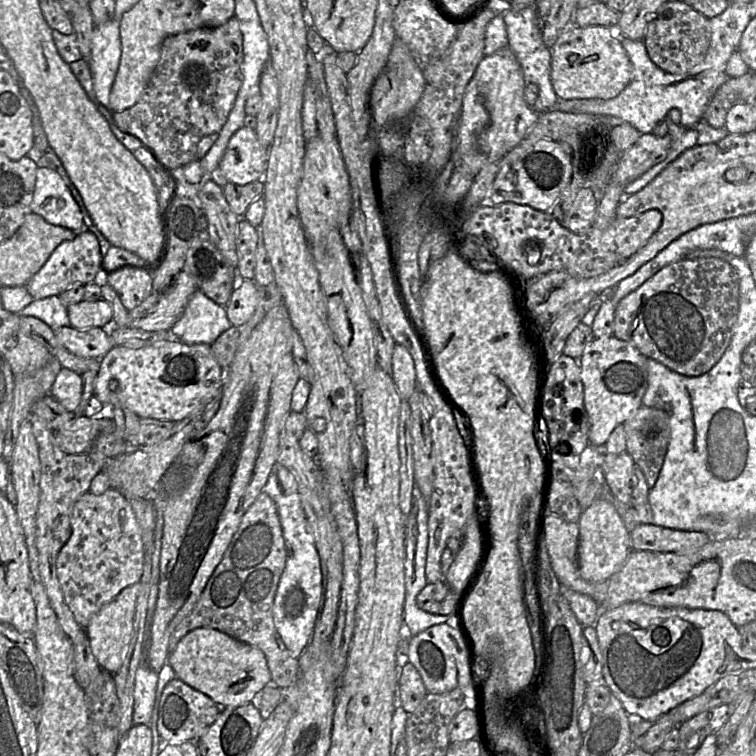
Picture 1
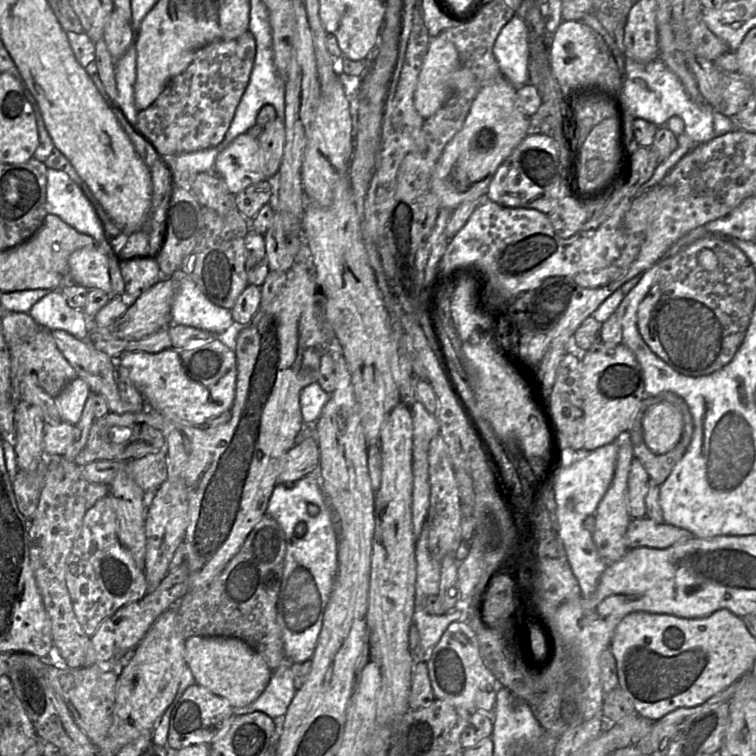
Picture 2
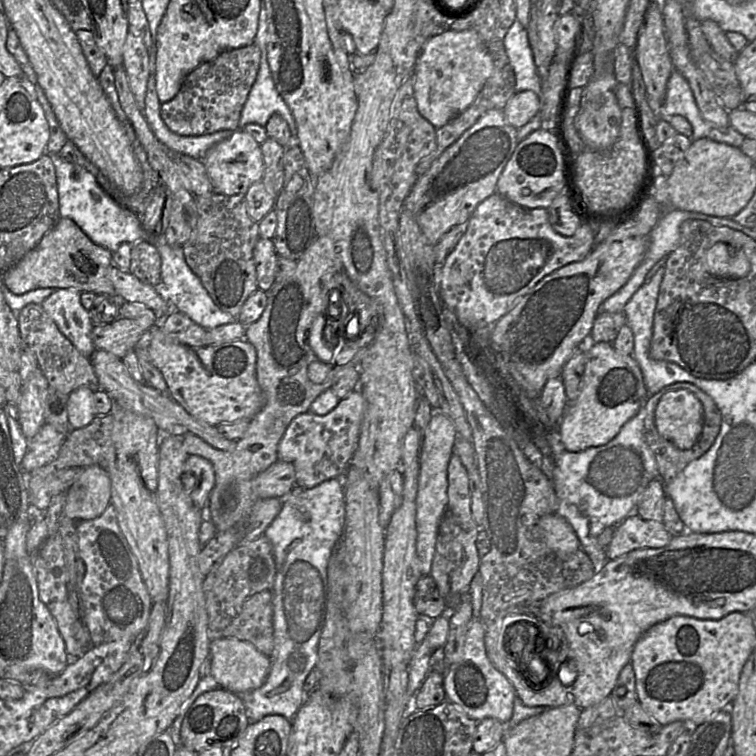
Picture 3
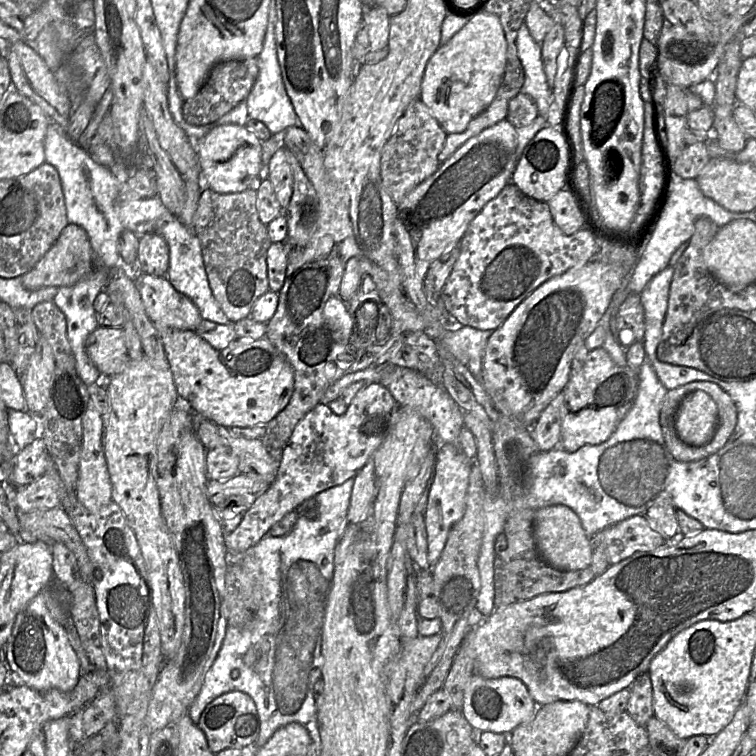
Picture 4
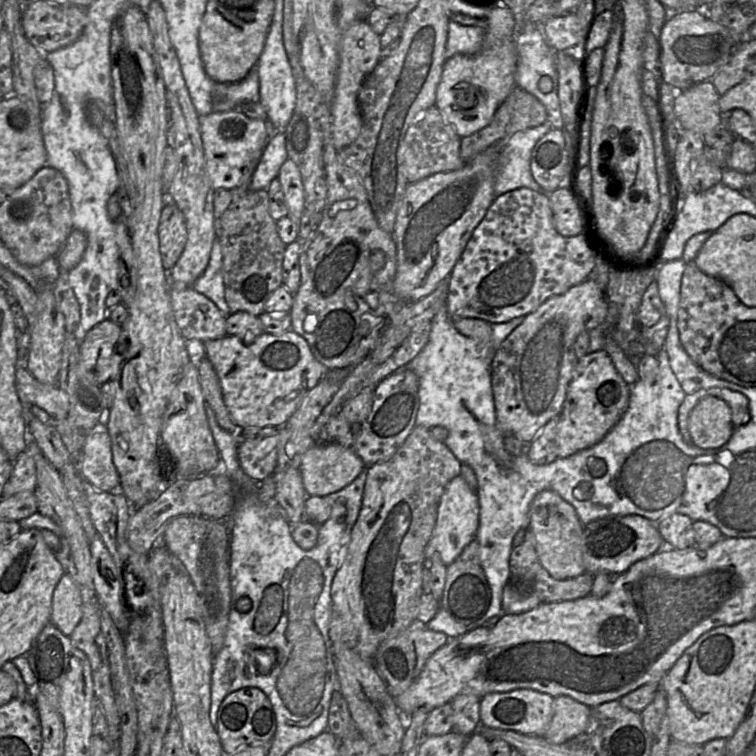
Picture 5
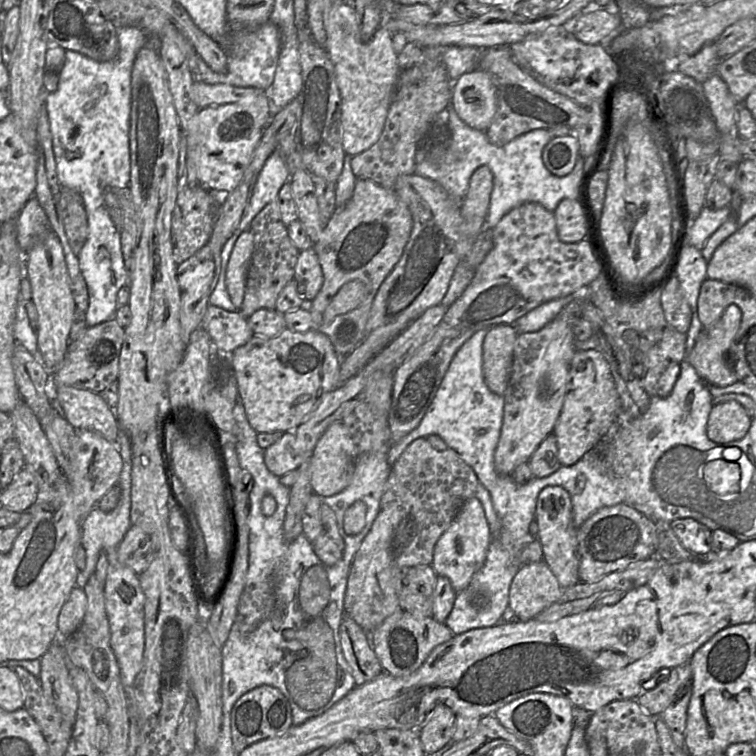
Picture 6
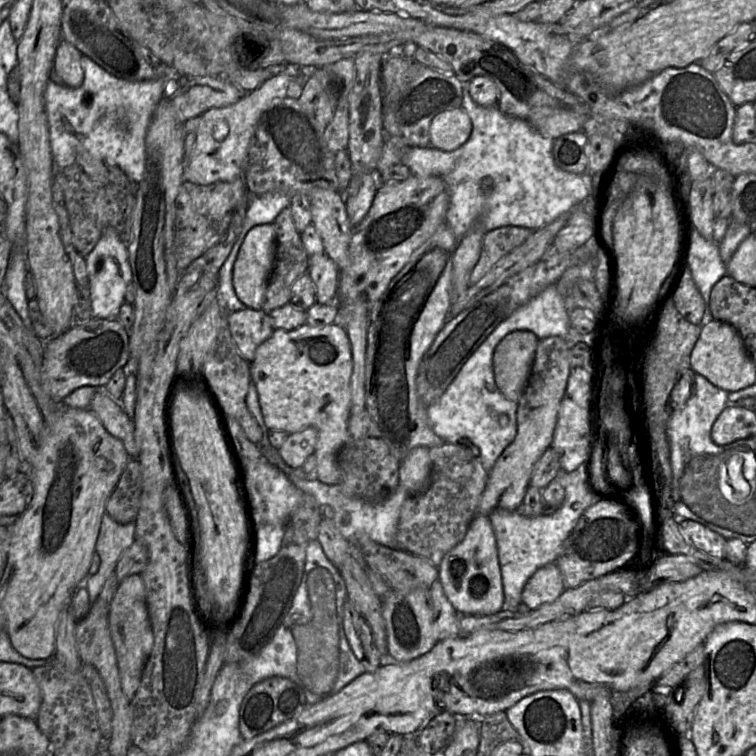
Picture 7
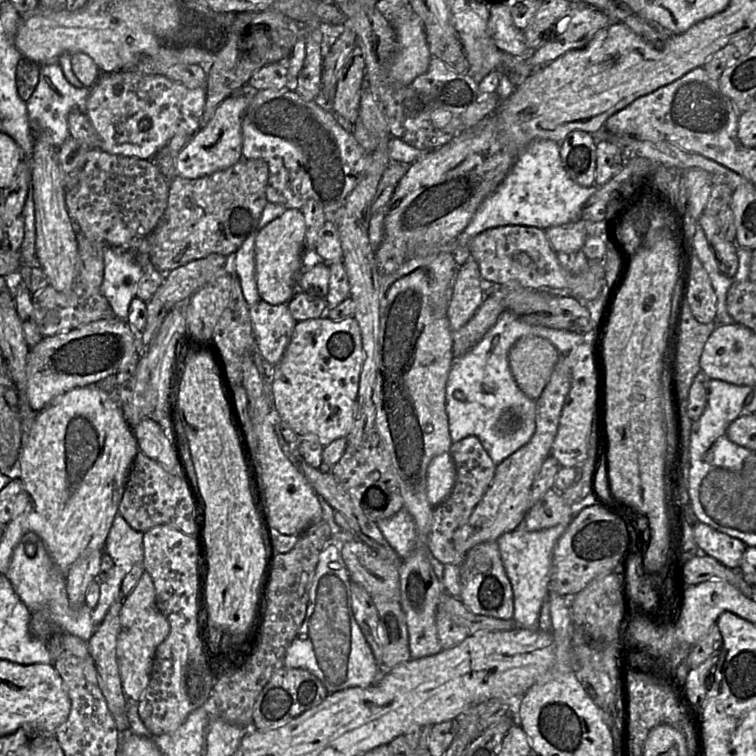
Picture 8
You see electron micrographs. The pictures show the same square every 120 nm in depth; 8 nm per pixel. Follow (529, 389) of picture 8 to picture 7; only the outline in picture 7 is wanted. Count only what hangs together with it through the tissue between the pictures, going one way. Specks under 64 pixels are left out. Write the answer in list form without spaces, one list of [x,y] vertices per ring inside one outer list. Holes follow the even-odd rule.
[[[528,330],[507,334],[493,353],[496,386],[509,400],[518,403],[528,384],[539,338]]]

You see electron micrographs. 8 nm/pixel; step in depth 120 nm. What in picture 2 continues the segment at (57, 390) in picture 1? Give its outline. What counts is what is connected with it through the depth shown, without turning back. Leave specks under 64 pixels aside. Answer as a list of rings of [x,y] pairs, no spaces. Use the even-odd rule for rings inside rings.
[[[79,376],[64,387],[56,397],[56,405],[62,421],[73,425],[79,423],[90,392],[88,383]]]

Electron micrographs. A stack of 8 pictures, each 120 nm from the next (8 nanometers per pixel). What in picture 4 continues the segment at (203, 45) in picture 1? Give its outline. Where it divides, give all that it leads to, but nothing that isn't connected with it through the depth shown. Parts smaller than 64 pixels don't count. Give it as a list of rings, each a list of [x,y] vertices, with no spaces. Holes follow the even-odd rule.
[[[258,57],[223,61],[210,71],[199,92],[186,99],[182,105],[184,120],[191,125],[200,126],[217,121],[231,111],[249,95],[259,73]]]

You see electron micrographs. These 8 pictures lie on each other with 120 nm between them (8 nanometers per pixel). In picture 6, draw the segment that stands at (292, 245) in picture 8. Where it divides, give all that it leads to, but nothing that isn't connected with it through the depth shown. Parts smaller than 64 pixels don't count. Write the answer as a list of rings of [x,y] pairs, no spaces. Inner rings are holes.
[[[245,231],[237,238],[226,269],[225,282],[233,304],[238,308],[243,302],[246,275],[253,251],[254,238],[251,231]]]

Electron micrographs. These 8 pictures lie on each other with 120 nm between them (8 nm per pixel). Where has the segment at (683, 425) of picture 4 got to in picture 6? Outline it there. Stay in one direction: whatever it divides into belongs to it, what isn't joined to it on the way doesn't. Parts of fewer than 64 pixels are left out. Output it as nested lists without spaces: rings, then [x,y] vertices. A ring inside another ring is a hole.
[[[737,401],[714,404],[707,420],[706,434],[709,440],[727,444],[742,438],[750,428],[752,418]]]

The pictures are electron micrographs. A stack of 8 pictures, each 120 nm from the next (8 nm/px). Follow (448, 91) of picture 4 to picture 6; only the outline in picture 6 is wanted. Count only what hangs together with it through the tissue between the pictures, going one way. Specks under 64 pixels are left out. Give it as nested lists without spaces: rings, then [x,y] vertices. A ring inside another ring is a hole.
[[[475,69],[462,74],[451,89],[451,103],[468,126],[485,131],[497,110],[497,90],[491,76]]]

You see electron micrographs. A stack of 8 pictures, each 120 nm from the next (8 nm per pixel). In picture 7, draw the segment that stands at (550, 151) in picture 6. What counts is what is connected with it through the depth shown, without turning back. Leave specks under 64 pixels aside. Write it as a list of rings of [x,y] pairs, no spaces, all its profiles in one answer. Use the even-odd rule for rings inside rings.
[[[583,131],[568,133],[553,142],[555,164],[565,172],[583,174],[588,172],[588,159],[585,145],[588,136]]]

